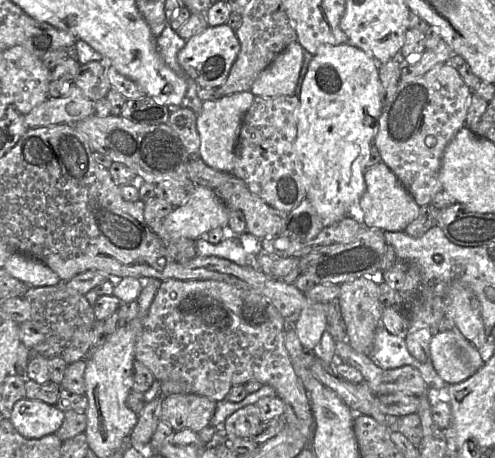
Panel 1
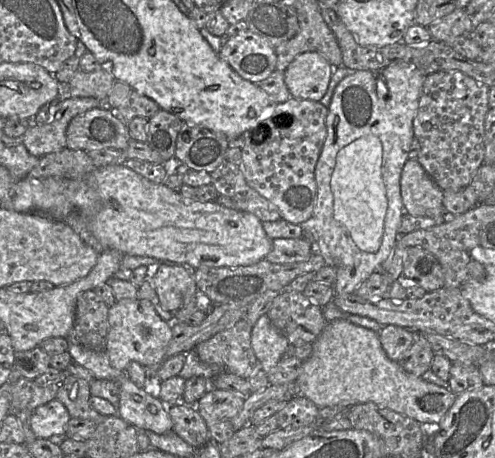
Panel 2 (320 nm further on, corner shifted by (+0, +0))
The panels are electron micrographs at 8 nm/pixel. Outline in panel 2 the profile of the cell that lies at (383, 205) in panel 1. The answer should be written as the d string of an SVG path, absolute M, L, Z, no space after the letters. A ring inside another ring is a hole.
M408 159L400 179L405 214L442 216L444 192L427 174L417 159Z

